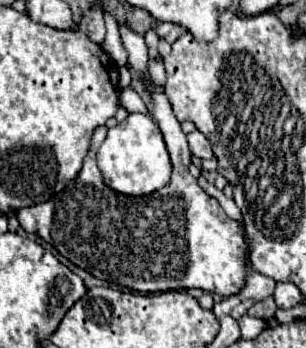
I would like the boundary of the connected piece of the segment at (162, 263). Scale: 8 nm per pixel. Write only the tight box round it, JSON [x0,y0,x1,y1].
[16,23,248,297]

